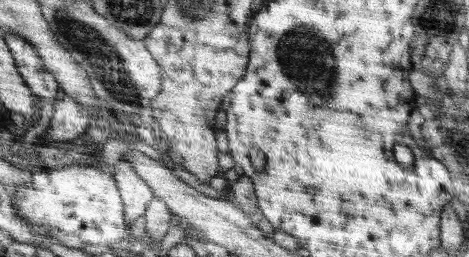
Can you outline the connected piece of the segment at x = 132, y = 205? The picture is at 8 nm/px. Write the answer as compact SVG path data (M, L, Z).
M121 160L111 165L110 172L118 181L119 192L122 193L123 203L126 203L126 224L130 226L134 219L144 215L154 193L134 170L130 161Z

